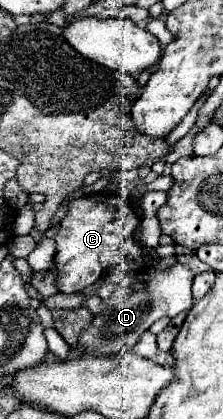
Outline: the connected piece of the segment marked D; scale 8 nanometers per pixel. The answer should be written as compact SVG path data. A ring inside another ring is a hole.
M179 262L151 278L145 286L145 290L139 292L127 292L125 288L119 288L109 300L105 300L105 310L95 316L93 324L83 332L79 338L79 352L89 352L93 356L111 356L119 352L129 352L137 338L159 318L163 316L177 316L179 312L187 312L193 306L191 298L191 282L193 282L193 272L181 266Z

